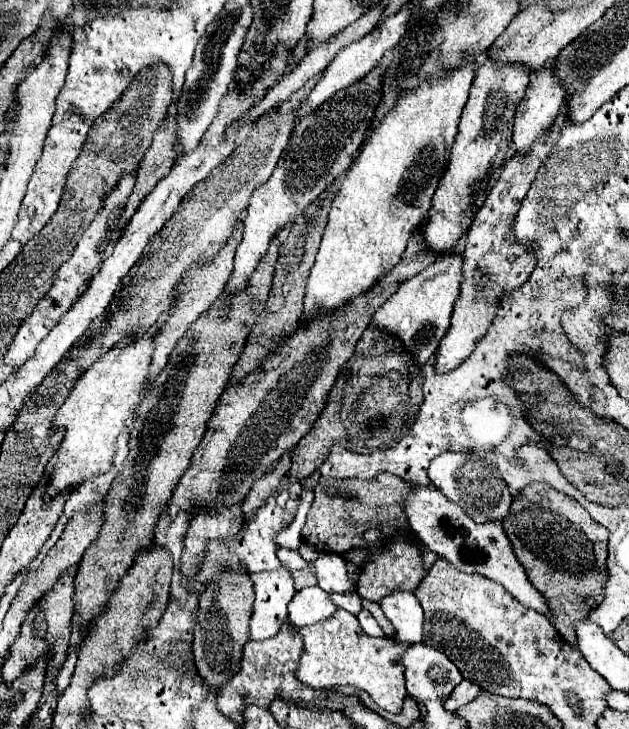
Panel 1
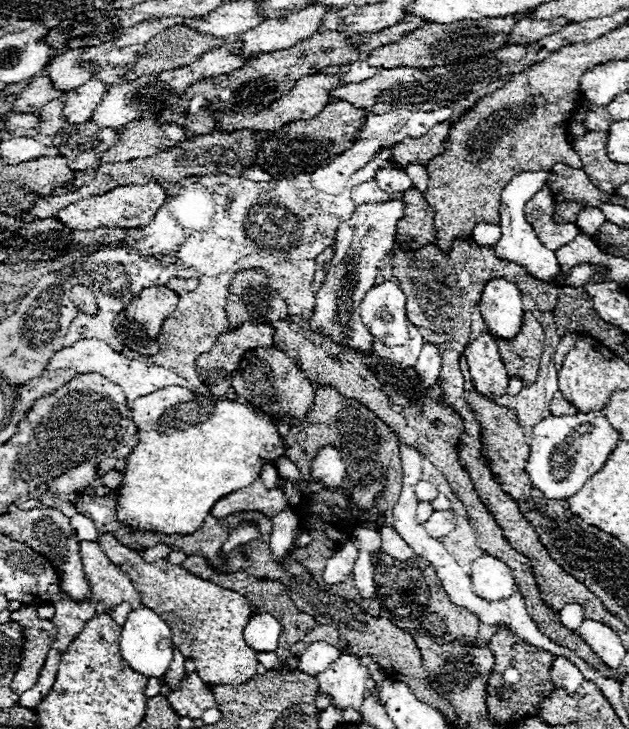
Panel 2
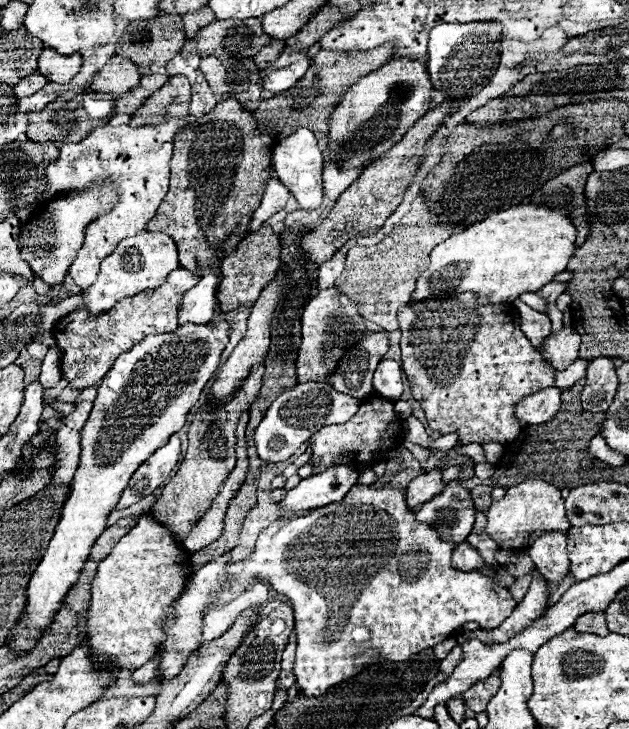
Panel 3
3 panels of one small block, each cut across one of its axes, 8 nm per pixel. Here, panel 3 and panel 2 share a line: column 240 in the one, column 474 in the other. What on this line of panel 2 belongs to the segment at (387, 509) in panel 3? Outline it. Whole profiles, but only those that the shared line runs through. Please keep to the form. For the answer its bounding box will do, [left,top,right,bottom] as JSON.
[472,554,516,600]

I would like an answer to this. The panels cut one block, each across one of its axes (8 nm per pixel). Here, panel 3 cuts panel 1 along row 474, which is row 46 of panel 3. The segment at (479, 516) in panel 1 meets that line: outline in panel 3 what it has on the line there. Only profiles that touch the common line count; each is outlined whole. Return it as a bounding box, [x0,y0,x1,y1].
[428,20,502,98]

